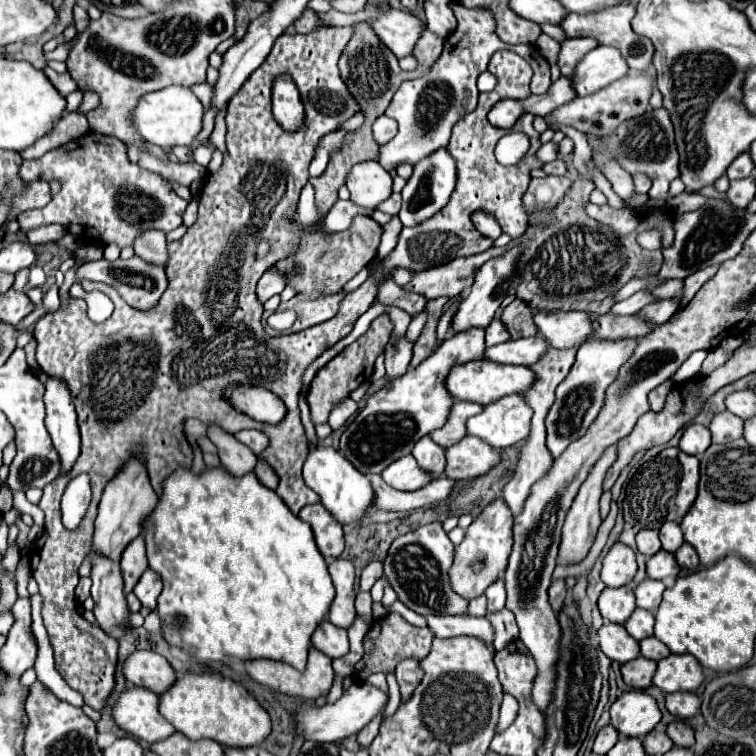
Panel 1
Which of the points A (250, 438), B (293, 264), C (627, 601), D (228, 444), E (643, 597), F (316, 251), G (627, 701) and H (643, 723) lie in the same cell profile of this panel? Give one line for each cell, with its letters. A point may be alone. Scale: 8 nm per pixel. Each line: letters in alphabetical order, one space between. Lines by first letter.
A
B F
C
D
E
G H

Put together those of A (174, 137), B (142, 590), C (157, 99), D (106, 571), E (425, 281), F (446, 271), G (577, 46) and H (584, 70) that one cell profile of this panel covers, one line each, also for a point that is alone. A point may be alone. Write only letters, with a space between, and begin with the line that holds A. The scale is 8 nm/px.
A C
B
D
E F
G
H

